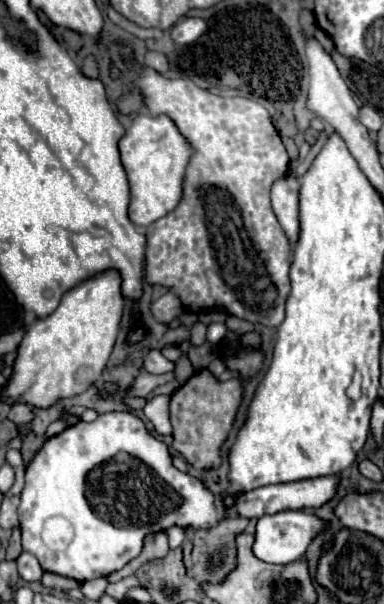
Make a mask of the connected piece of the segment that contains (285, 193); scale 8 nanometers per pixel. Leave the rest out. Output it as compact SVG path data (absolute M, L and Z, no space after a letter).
M289 174L275 180L271 188L271 202L279 224L291 244L295 244L299 238L299 182Z

